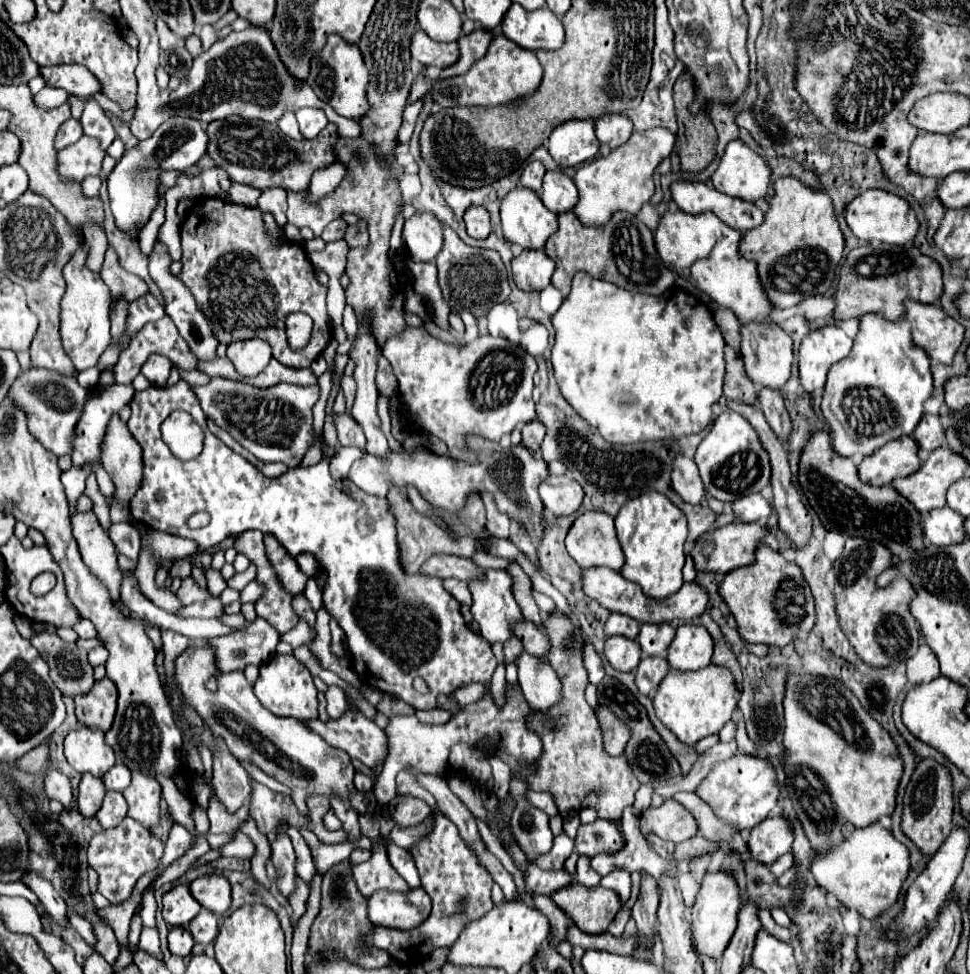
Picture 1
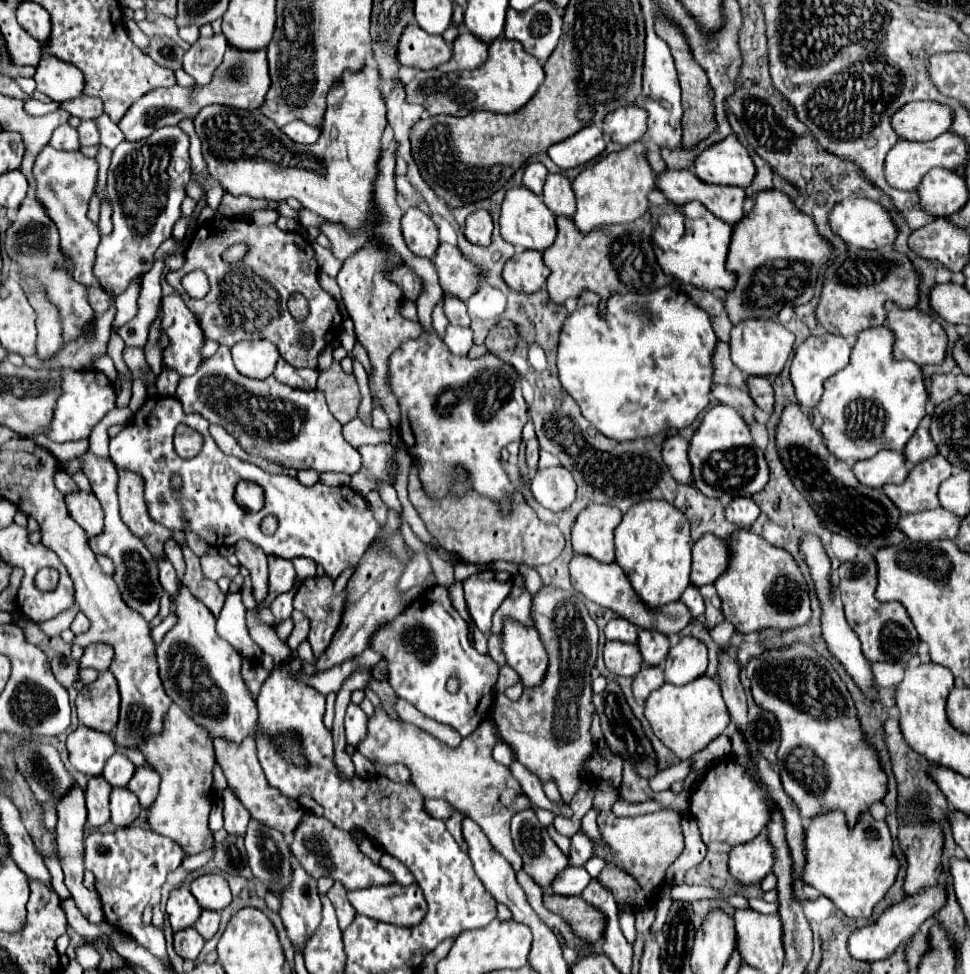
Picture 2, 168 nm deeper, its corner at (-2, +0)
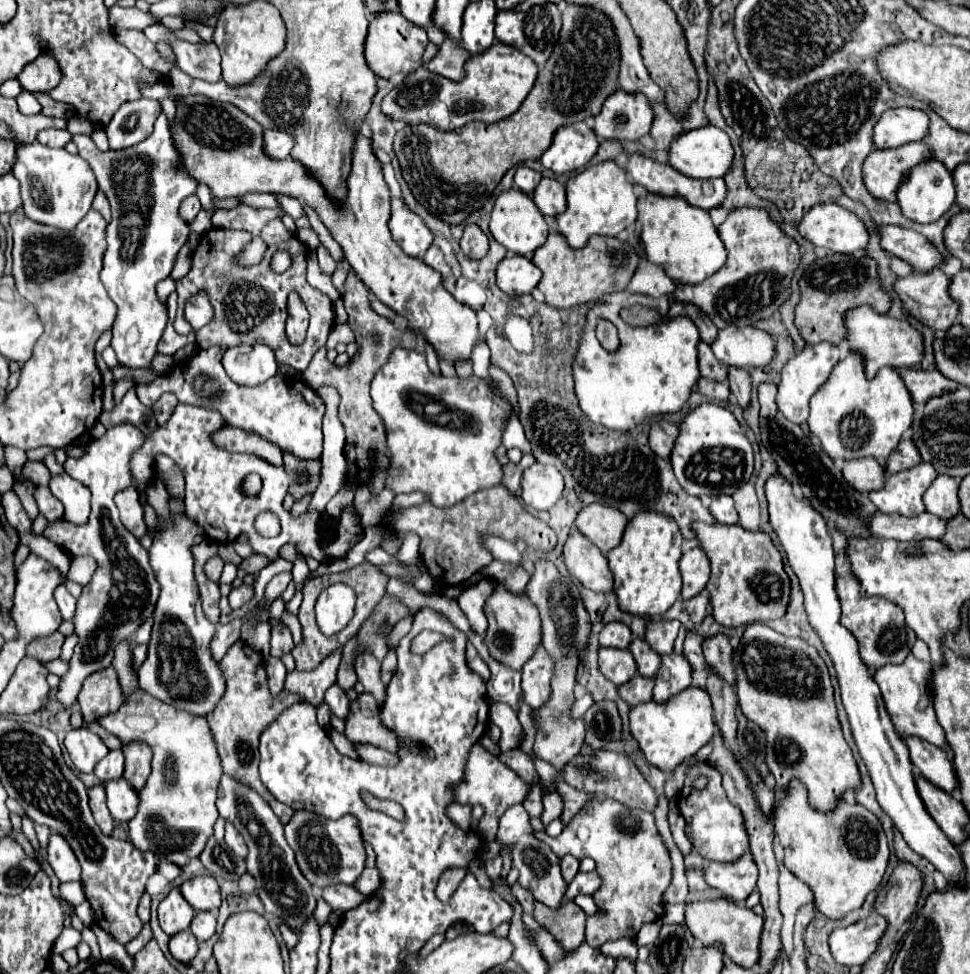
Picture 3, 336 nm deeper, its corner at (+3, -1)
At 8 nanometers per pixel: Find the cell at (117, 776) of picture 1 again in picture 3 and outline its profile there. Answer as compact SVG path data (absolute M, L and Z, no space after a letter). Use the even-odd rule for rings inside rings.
M110 750L94 768L94 774L102 782L118 780L118 778L122 778L122 772L124 772L124 754L122 754L122 750Z

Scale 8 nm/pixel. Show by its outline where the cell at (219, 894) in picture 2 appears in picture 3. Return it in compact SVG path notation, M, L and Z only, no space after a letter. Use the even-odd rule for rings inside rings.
M212 876L190 878L180 886L180 890L196 912L200 910L214 912L220 908L220 886Z

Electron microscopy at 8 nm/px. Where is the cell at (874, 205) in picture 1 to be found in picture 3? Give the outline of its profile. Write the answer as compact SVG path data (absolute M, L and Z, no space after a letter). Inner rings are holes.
M840 204L812 206L802 218L798 230L814 246L842 254L866 248L870 238L864 222Z

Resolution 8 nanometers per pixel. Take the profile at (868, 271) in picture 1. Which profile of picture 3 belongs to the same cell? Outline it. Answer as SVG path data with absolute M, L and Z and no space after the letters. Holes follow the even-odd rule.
M824 254L812 266L806 268L800 280L802 302L796 306L796 326L808 344L830 342L834 346L842 344L848 336L846 312L864 304L874 306L876 312L886 314L892 306L890 294L884 290L878 264L868 254Z

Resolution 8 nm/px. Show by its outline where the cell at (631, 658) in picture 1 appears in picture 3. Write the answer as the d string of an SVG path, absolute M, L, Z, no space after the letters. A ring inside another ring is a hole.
M600 648L598 666L600 672L616 686L626 684L638 672L636 660L630 654L630 650L618 650L618 648Z

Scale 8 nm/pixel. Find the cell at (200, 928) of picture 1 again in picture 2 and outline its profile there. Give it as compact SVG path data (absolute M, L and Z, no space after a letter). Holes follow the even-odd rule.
M203 911L195 923L195 929L203 939L211 939L219 929L219 913L217 911Z

